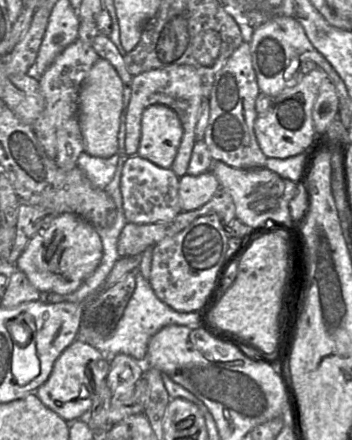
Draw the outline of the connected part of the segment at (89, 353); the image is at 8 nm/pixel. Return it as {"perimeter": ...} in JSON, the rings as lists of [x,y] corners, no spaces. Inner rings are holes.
{"perimeter":[[[77,338],[60,354],[54,363],[49,378],[35,391],[35,393],[46,407],[54,411],[65,421],[78,420],[78,418],[87,415],[90,411],[94,400],[95,390],[100,383],[106,383],[109,368],[110,362],[103,358],[99,350]]]}

